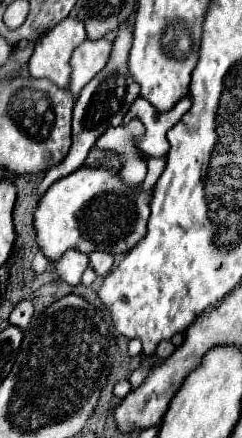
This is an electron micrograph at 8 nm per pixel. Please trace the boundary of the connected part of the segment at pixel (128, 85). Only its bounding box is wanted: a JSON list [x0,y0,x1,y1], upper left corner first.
[39,21,139,197]

